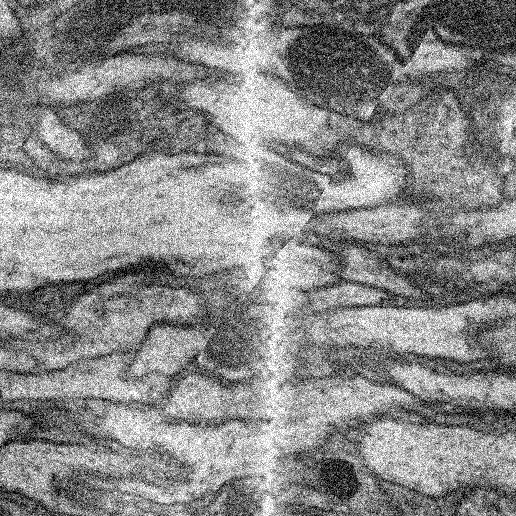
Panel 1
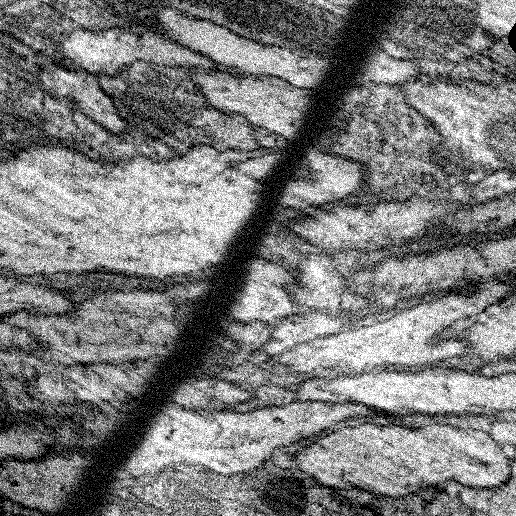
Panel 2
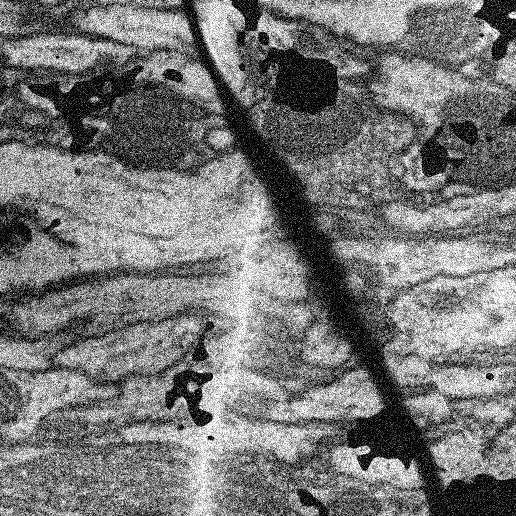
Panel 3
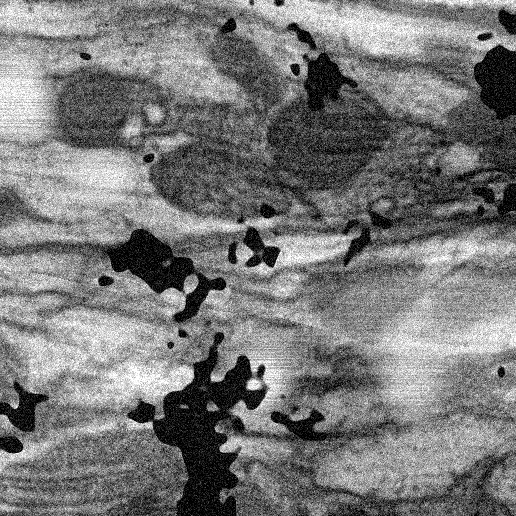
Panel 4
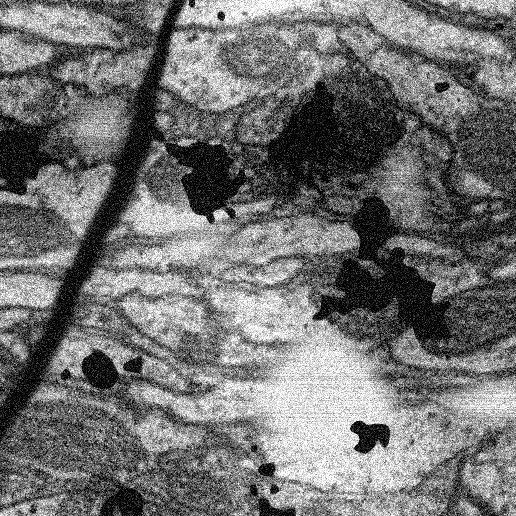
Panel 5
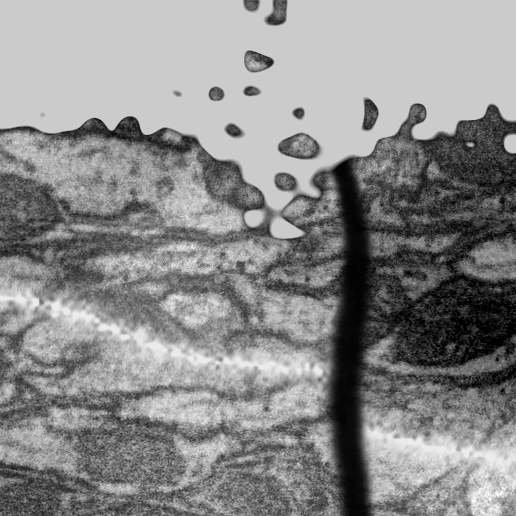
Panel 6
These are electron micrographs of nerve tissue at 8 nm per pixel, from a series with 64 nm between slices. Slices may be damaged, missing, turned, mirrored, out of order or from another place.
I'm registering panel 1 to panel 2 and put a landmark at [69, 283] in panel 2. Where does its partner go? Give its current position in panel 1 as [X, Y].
[23, 301]

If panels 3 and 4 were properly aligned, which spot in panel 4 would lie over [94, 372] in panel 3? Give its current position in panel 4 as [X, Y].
[95, 346]

